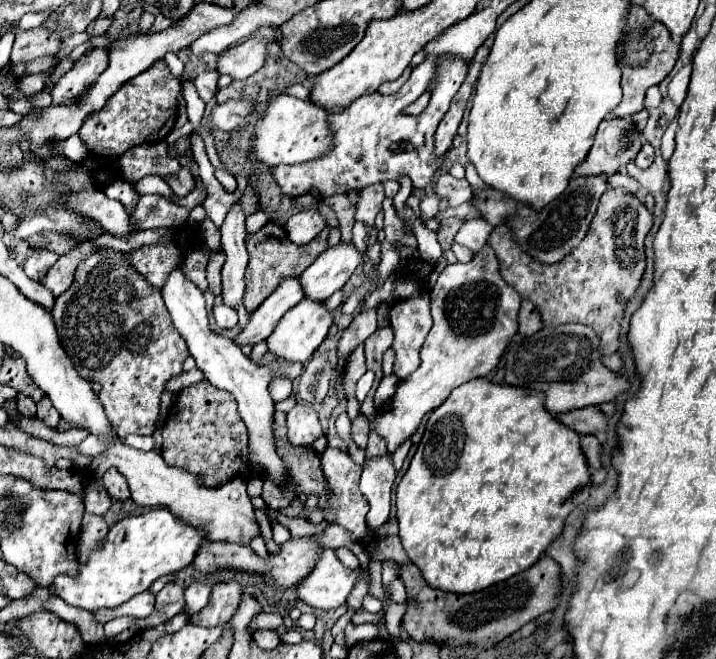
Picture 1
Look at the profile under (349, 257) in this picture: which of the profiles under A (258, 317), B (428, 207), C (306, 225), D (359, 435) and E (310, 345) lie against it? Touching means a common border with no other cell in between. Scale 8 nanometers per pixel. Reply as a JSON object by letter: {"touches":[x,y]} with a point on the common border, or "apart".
{"A":{"touches":[301,287]},"B":"apart","C":"apart","D":"apart","E":{"touches":[314,299]}}

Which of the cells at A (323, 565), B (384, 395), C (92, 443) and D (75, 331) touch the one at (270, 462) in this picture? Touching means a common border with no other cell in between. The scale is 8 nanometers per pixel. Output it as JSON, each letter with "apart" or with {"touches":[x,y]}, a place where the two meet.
{"A":"apart","B":"apart","C":"apart","D":{"touches":[173,323]}}

